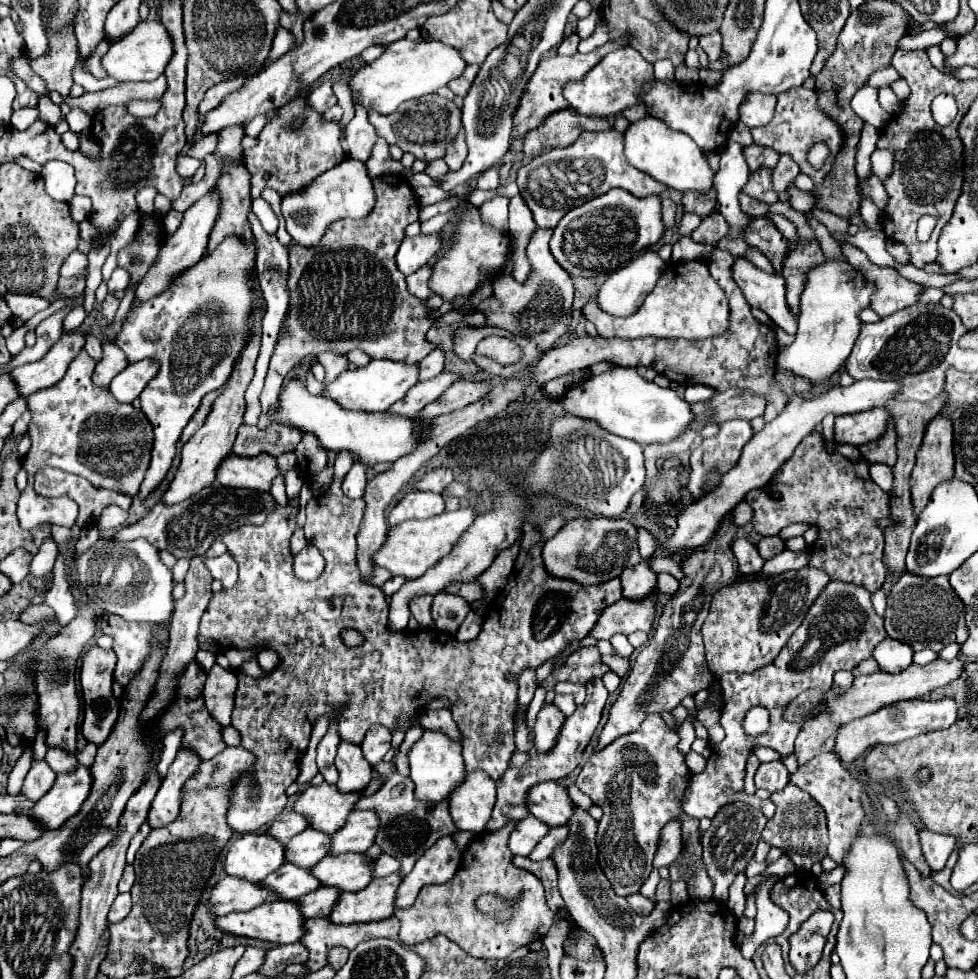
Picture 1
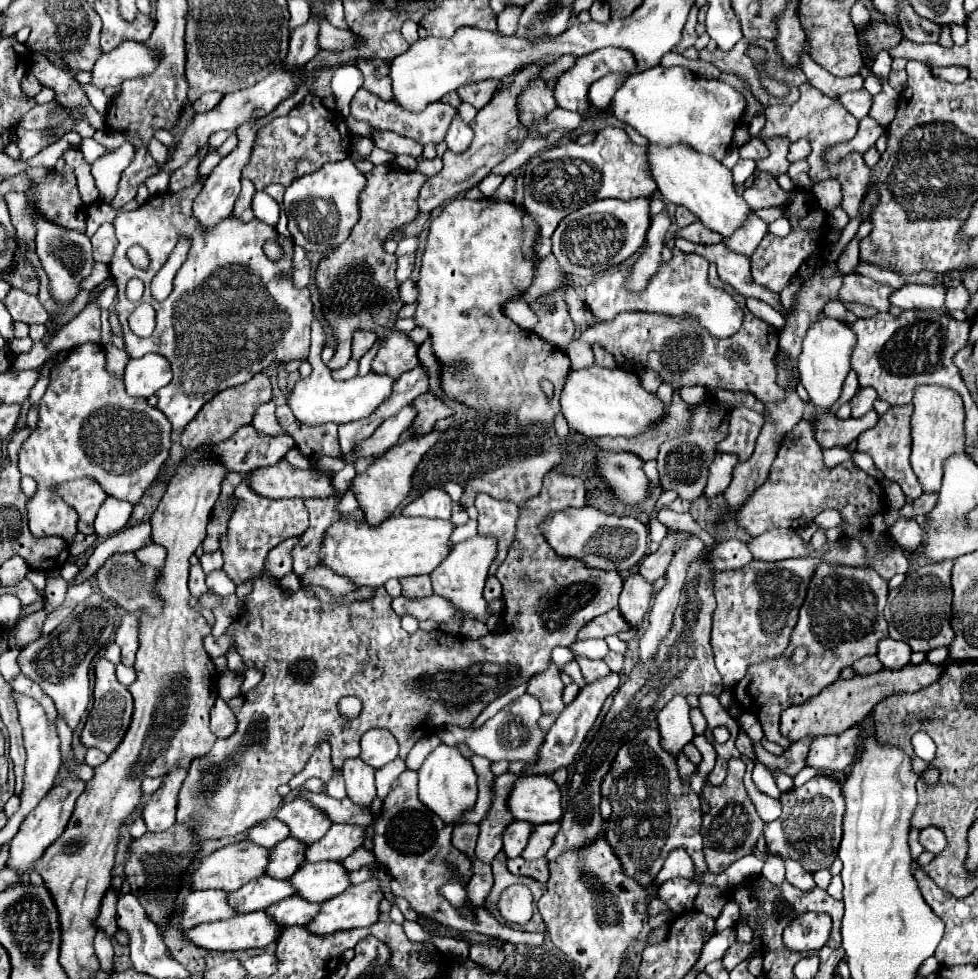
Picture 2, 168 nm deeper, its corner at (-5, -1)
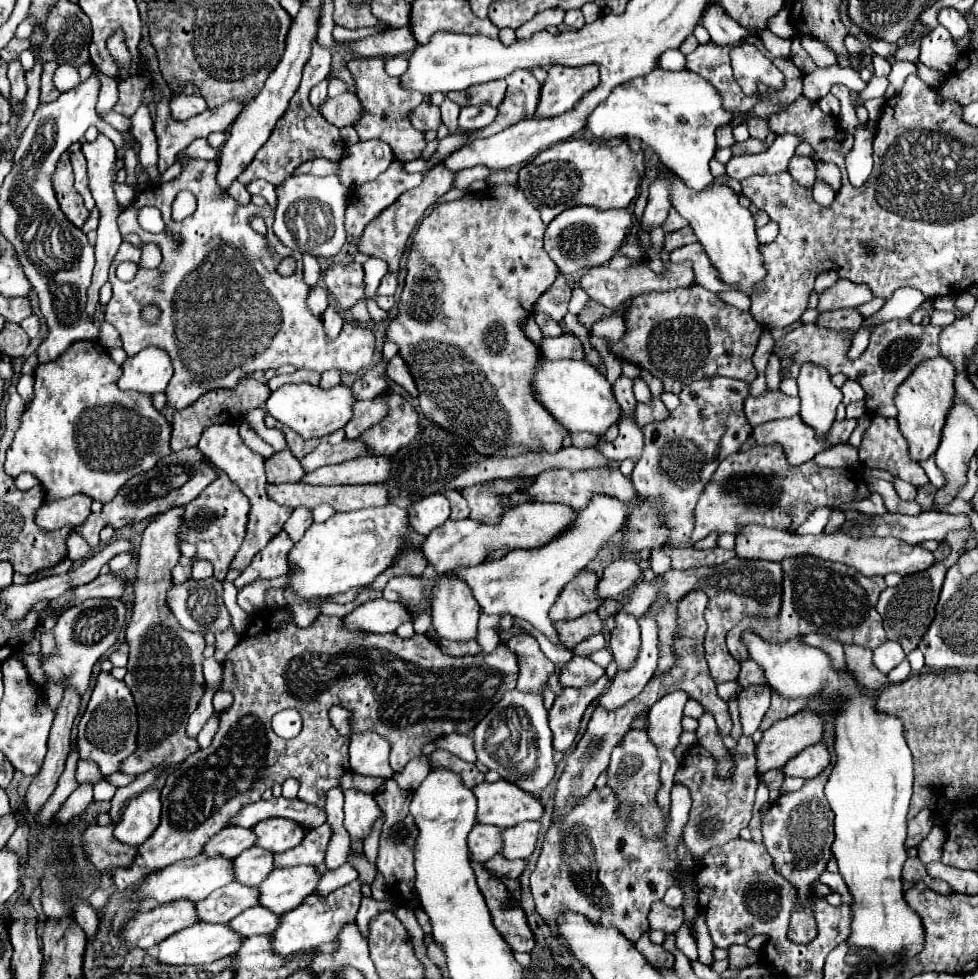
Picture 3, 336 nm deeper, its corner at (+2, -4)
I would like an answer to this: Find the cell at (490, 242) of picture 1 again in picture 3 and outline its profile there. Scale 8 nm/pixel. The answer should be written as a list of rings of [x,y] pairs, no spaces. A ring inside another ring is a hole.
[[[514,185],[490,187],[482,191],[482,199],[464,197],[436,205],[424,217],[412,239],[408,275],[400,295],[398,315],[386,329],[386,339],[400,347],[400,355],[416,379],[424,415],[446,431],[472,443],[472,447],[482,455],[520,455],[538,449],[558,451],[568,433],[534,395],[532,381],[540,361],[540,349],[522,331],[522,321],[532,313],[532,305],[558,275],[558,267],[542,247],[544,231],[546,225],[540,219],[540,211],[536,211],[536,207],[532,207],[532,203],[524,199],[524,193]],[[416,251],[436,271],[424,265]],[[416,263],[420,269],[412,267]]]

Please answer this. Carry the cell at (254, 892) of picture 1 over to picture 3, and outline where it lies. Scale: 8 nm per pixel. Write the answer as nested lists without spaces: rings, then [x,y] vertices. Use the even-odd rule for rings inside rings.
[[[184,901],[160,905],[148,913],[136,913],[136,917],[124,929],[124,941],[142,949],[150,949],[168,939],[176,931],[200,923],[196,905]]]

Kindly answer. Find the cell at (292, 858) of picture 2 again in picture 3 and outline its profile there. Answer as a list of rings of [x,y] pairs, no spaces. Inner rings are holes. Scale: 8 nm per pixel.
[[[252,847],[244,853],[240,853],[236,859],[236,881],[258,887],[274,869],[274,853],[262,847]]]

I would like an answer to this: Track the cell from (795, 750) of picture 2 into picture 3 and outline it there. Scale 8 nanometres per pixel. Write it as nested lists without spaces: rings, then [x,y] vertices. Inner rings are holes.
[[[780,767],[780,769],[772,769],[772,771],[766,771],[766,773],[762,775],[762,781],[768,785],[768,789],[778,791],[778,789],[780,789],[780,785],[782,785],[782,781],[784,781],[782,767]]]

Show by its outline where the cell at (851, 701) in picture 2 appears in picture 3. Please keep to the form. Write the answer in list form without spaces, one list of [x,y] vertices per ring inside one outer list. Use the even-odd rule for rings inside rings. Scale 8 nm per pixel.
[[[802,709],[792,717],[776,721],[768,731],[764,731],[760,745],[756,747],[756,769],[766,773],[768,769],[778,769],[798,755],[804,747],[822,741],[824,719],[816,709]]]

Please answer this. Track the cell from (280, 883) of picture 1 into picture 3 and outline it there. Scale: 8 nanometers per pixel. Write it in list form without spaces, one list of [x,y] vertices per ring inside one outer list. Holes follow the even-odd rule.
[[[234,881],[228,883],[228,887],[208,895],[204,903],[196,903],[196,911],[206,923],[230,923],[236,915],[240,915],[240,911],[256,907],[258,899],[260,891],[256,887]]]

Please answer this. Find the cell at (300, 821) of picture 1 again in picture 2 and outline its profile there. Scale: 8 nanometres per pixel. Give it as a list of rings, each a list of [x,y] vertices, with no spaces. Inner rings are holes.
[[[267,818],[247,830],[247,840],[263,848],[273,848],[277,842],[285,838],[287,838],[287,826],[281,824],[277,818]]]

